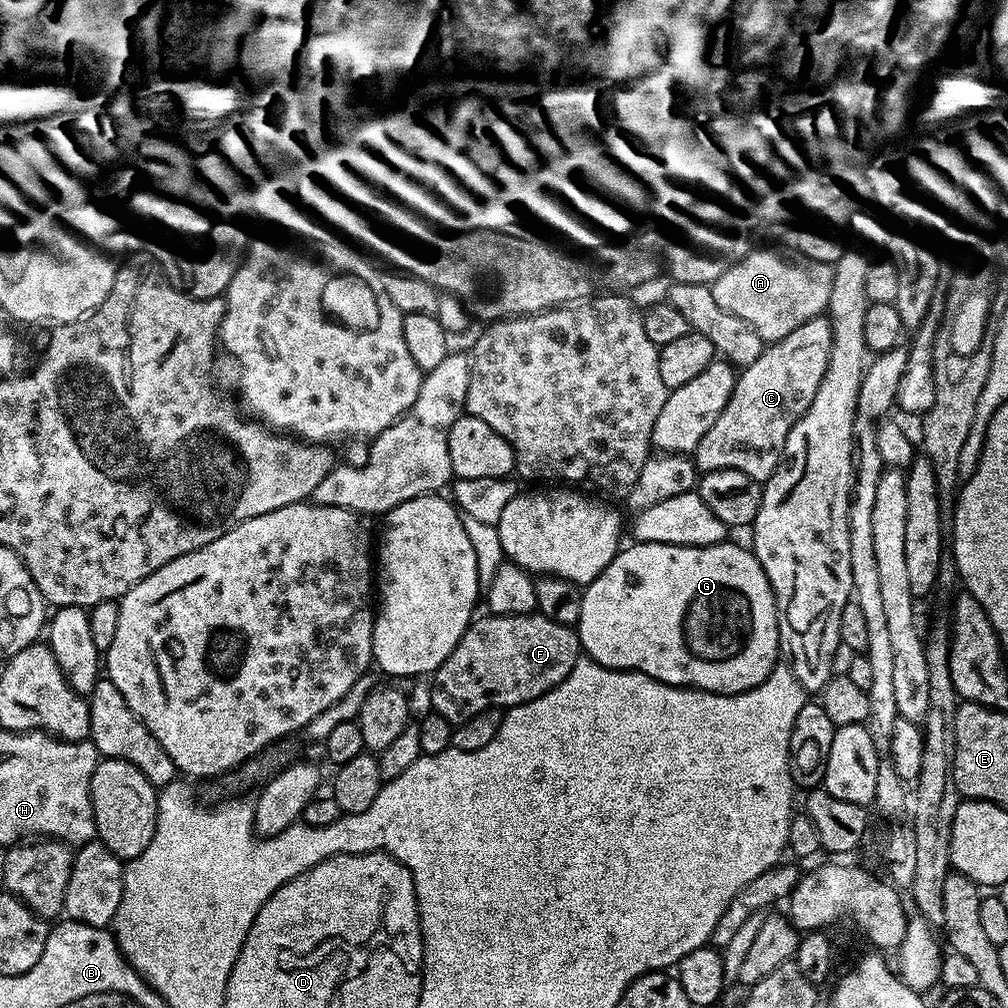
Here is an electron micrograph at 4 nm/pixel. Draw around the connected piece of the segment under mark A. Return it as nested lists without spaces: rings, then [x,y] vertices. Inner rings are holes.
[[[757,247],[710,285],[714,302],[718,302],[722,310],[730,310],[730,314],[742,318],[764,342],[786,338],[790,330],[798,330],[802,322],[810,322],[810,318],[827,309],[830,282],[834,282],[832,265],[795,259]]]

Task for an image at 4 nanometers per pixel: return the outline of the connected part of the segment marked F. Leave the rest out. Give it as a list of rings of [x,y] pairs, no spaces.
[[[484,614],[484,617],[473,619],[468,629],[461,636],[461,640],[444,662],[442,662],[439,669],[434,673],[436,685],[432,688],[432,705],[431,707],[442,718],[446,718],[448,723],[455,726],[466,722],[466,718],[474,718],[474,714],[478,714],[487,708],[498,708],[507,710],[513,708],[516,704],[525,704],[534,698],[544,696],[553,688],[558,686],[558,682],[562,682],[566,678],[566,674],[570,674],[570,670],[574,666],[574,662],[581,659],[582,649],[580,647],[580,637],[575,627],[563,624],[562,622],[550,622],[550,618],[539,614],[531,616],[493,616],[491,614]]]

